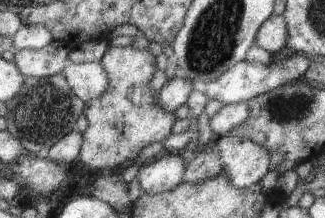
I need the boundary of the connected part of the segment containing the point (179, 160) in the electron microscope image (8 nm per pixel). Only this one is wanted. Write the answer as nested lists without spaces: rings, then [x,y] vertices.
[[[174,151],[160,160],[144,164],[138,172],[142,192],[155,195],[172,190],[183,182],[186,165],[180,152]]]

